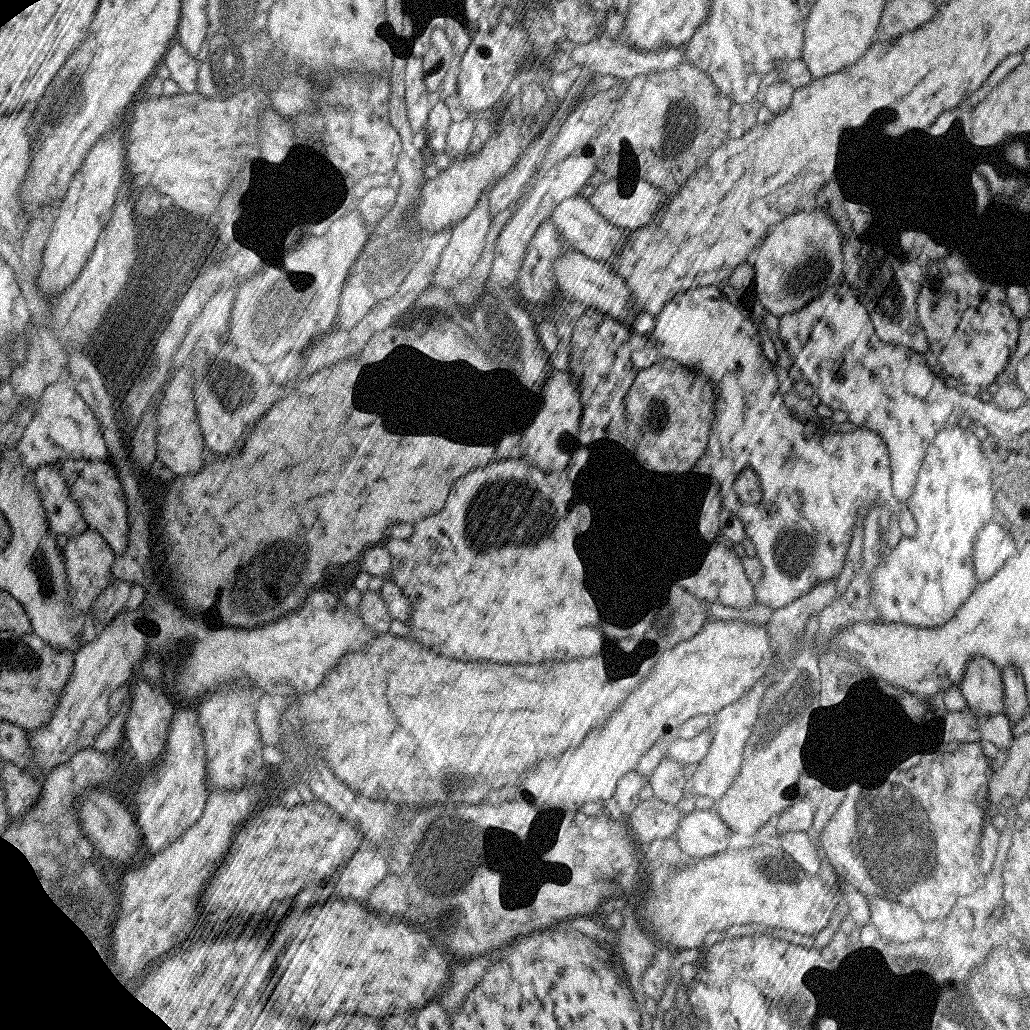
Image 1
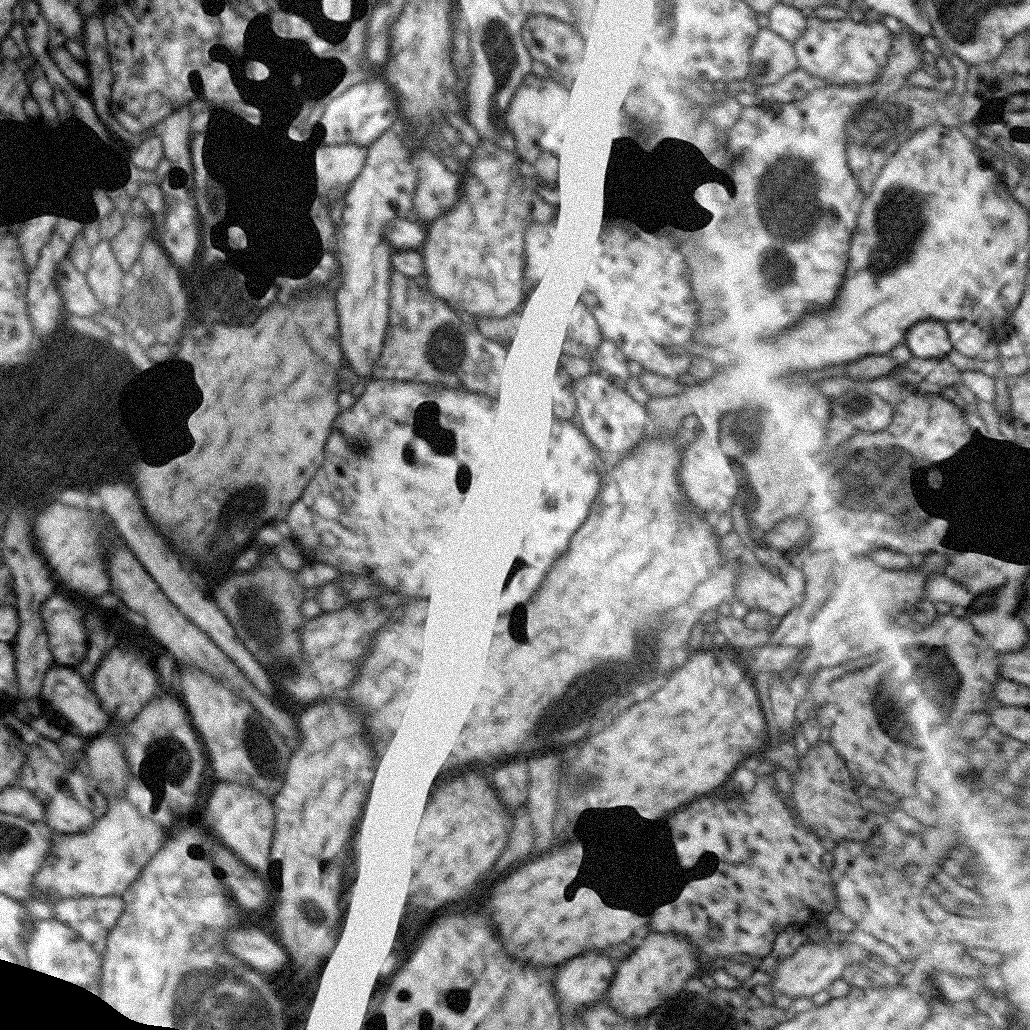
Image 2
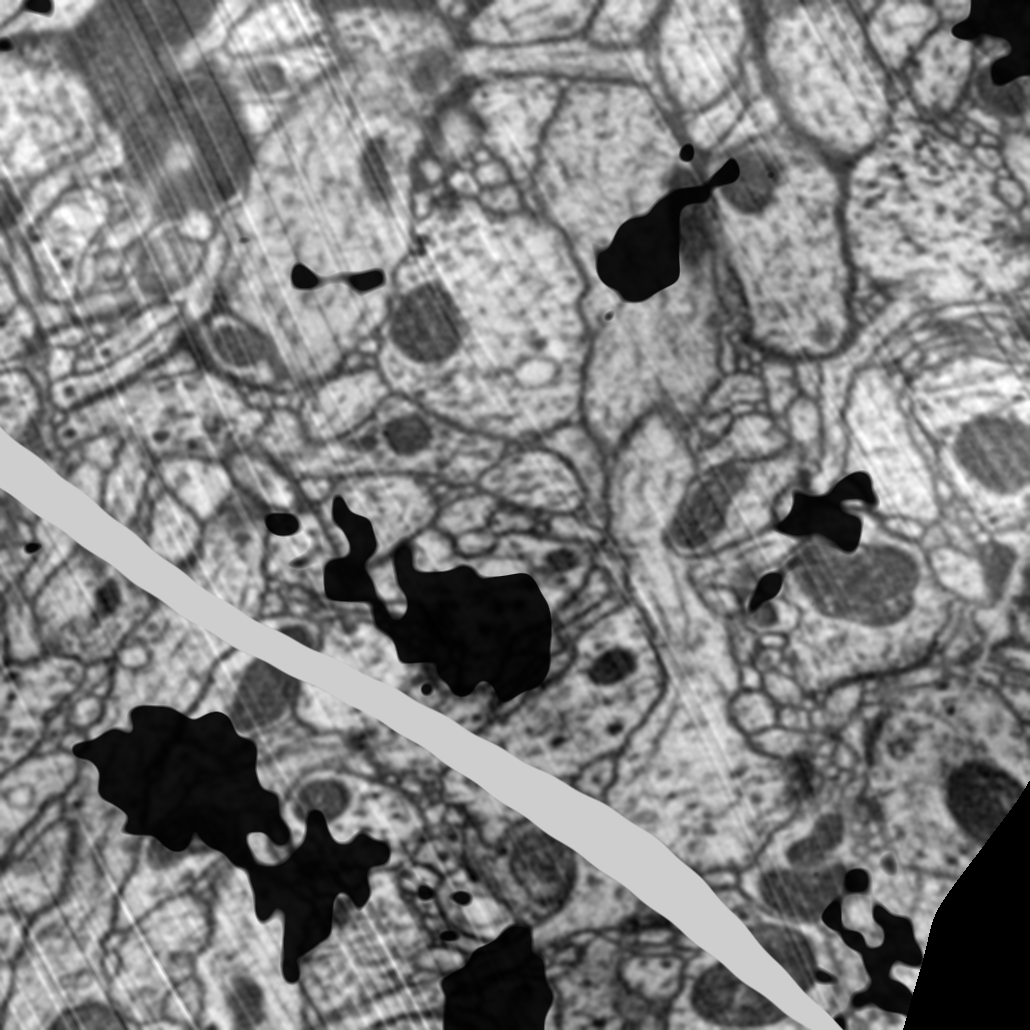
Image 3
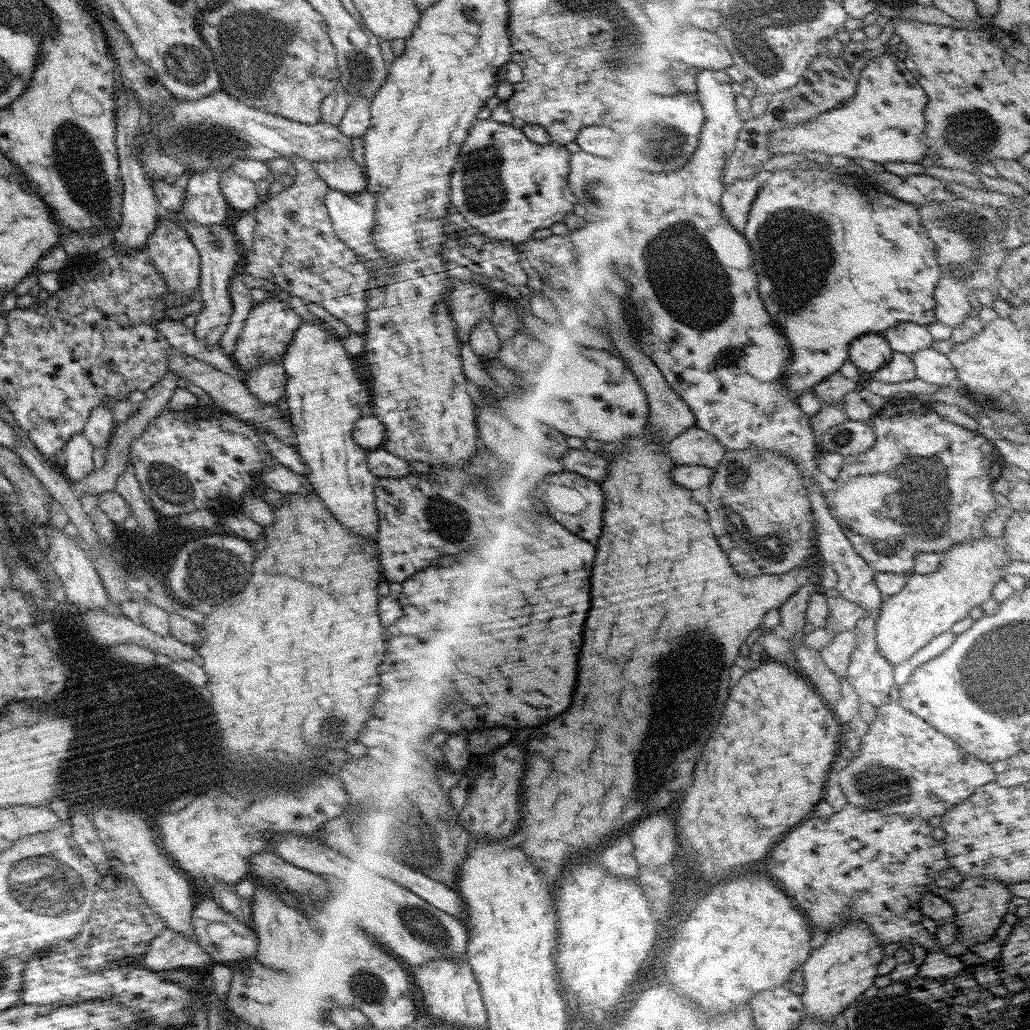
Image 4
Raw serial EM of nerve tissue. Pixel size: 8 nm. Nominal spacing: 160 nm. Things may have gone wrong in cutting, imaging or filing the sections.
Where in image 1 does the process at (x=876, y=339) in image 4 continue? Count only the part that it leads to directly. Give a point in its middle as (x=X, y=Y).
(x=982, y=689)

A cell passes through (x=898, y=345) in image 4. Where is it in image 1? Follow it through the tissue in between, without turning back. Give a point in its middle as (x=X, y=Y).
(x=1016, y=704)

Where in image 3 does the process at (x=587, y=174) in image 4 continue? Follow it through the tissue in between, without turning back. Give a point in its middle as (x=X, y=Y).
(x=434, y=853)

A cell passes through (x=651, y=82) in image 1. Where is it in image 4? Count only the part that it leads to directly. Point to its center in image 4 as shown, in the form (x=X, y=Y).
(x=171, y=250)

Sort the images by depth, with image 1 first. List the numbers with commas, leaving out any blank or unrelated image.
1, 3, 2, 4

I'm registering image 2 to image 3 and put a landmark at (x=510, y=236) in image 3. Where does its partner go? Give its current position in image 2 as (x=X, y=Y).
(x=372, y=573)

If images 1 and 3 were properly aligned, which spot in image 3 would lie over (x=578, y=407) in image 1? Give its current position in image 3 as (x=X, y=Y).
(x=346, y=413)

